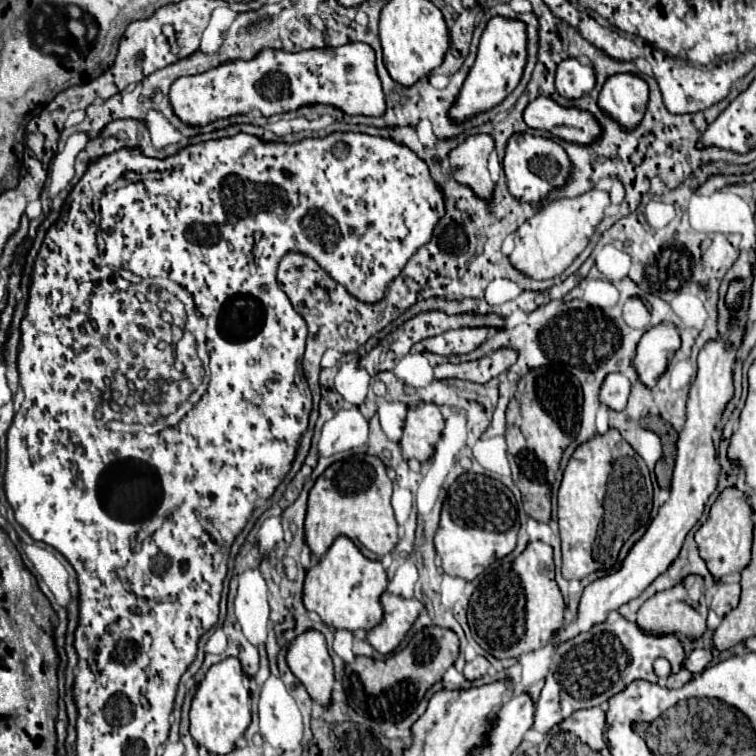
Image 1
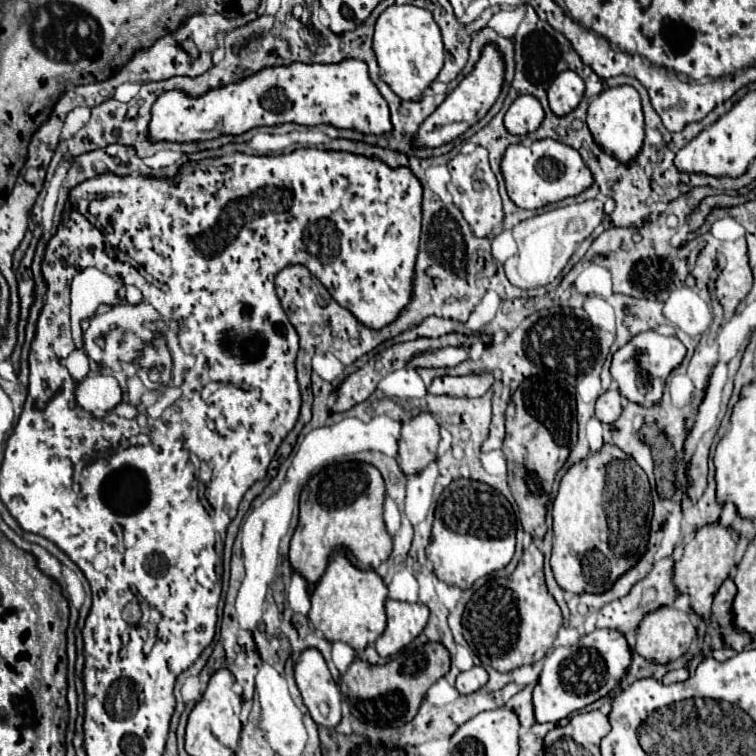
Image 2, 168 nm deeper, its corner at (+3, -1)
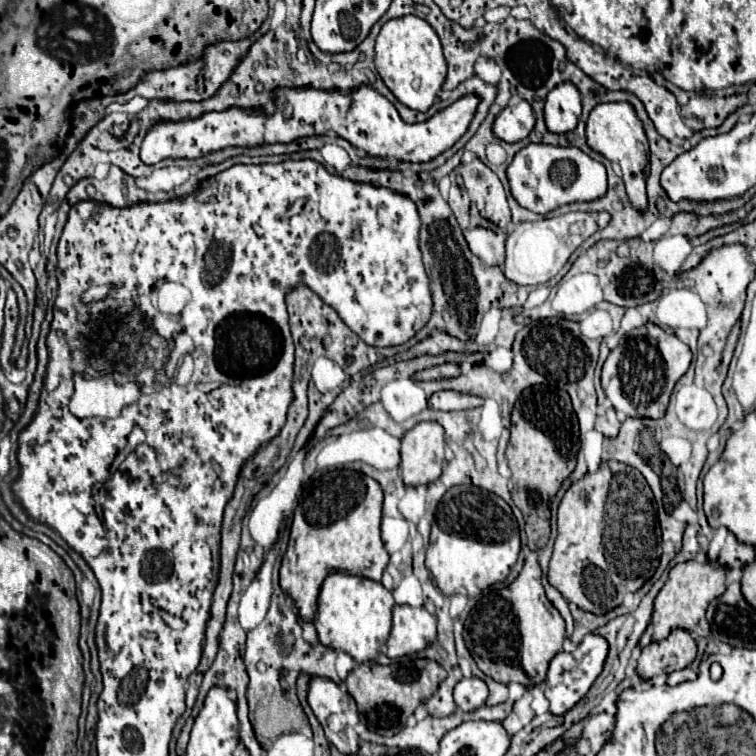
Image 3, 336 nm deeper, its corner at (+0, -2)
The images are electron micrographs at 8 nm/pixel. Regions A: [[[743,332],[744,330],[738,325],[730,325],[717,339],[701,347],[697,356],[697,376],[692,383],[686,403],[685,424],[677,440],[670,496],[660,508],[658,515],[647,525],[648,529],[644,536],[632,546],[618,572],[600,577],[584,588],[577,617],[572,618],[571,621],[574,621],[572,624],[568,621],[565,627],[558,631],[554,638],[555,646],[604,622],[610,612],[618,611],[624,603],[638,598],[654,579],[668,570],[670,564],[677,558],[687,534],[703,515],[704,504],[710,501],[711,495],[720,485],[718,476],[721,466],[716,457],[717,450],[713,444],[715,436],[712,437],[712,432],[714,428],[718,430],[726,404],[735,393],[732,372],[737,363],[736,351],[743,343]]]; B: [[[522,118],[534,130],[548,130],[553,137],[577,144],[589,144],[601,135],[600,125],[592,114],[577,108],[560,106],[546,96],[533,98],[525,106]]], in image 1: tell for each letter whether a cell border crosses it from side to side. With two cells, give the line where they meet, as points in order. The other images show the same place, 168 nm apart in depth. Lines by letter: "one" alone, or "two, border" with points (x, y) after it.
A: one
B: one

